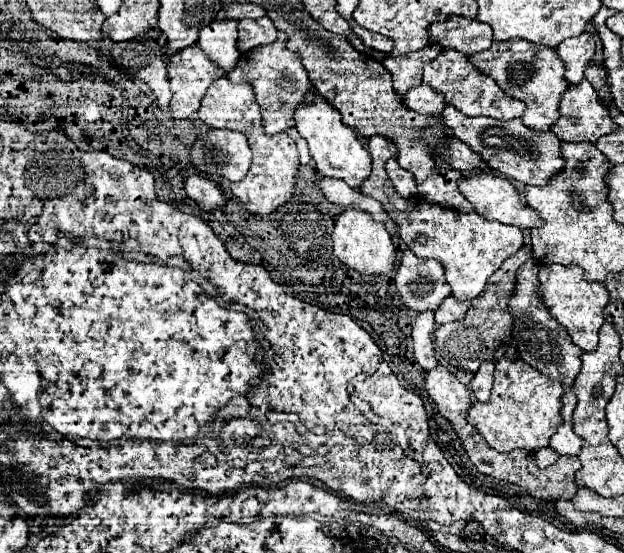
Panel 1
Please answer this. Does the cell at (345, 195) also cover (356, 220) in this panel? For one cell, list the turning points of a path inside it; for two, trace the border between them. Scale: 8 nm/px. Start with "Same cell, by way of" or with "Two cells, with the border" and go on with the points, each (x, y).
Two cells, with the border (344, 209), (354, 208), (368, 212), (373, 217), (373, 220), (383, 223), (387, 232), (393, 237)

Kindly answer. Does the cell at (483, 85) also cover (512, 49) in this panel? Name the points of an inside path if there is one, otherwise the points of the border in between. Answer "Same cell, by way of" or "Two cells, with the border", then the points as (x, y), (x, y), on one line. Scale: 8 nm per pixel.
Two cells, with the border (468, 57), (469, 62), (477, 70), (483, 72), (483, 74), (491, 76), (505, 94), (525, 103), (525, 111), (521, 118)

